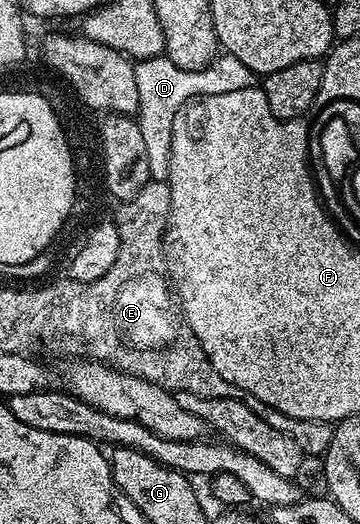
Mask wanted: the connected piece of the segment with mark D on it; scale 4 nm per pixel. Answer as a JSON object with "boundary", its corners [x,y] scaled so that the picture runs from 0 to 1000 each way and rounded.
{"boundary":[[[628,103],[600,107],[597,116],[558,134],[503,134],[461,105],[389,115],[372,124],[383,193],[381,235],[403,269],[403,288],[414,294],[414,332],[419,342],[461,345],[469,332],[469,294],[481,263],[481,229],[528,191],[592,179],[636,179],[636,172],[681,172],[711,158],[708,139],[681,126],[681,118]]]}

